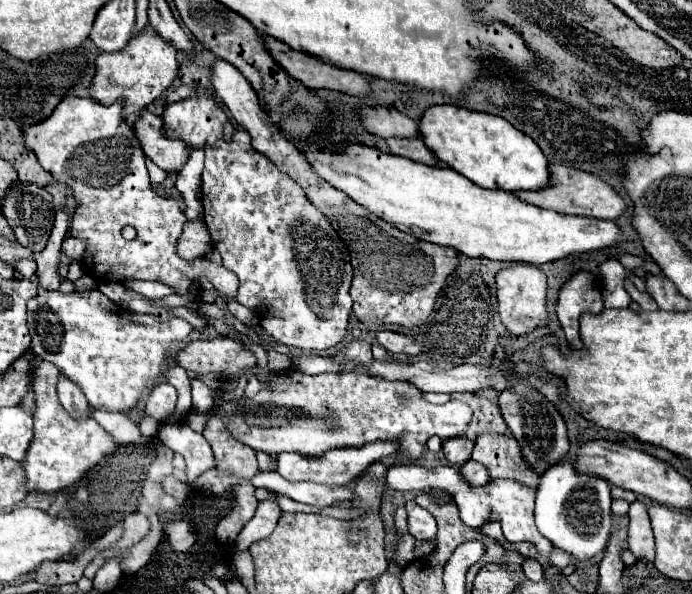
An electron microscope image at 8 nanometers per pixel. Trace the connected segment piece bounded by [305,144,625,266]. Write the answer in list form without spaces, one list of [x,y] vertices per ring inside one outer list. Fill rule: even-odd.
[[[345,144],[343,154],[339,156],[331,152],[305,152],[305,158],[323,180],[345,192],[349,198],[353,198],[357,204],[365,206],[373,214],[391,222],[399,230],[439,246],[451,246],[469,258],[525,262],[525,264],[539,266],[539,264],[563,260],[571,254],[585,254],[585,252],[617,246],[625,240],[623,230],[611,220],[569,216],[569,214],[559,214],[555,210],[539,208],[535,204],[525,204],[513,192],[479,188],[477,184],[473,184],[471,180],[467,180],[465,176],[461,176],[451,168],[437,168],[437,166],[411,162],[401,156],[379,152],[377,148],[369,148],[361,144]]]

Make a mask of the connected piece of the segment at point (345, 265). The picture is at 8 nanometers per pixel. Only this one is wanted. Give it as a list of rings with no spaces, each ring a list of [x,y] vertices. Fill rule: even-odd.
[[[237,130],[231,142],[221,140],[221,144],[205,146],[201,202],[205,214],[203,220],[213,238],[213,246],[221,252],[223,266],[239,276],[237,300],[255,312],[259,310],[263,330],[277,342],[301,350],[327,350],[339,344],[351,314],[349,288],[353,268],[349,252],[323,212],[307,200],[303,188],[279,172],[267,156],[257,152],[245,130]]]

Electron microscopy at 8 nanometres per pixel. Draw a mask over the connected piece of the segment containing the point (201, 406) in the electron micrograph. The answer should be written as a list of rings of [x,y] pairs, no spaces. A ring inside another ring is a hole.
[[[197,378],[191,382],[191,395],[193,410],[197,412],[209,412],[215,406],[215,398],[211,390]]]

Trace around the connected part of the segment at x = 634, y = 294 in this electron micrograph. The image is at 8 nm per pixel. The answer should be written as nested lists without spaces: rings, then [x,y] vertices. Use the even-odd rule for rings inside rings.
[[[625,278],[625,290],[627,290],[629,296],[641,306],[641,310],[657,310],[655,300],[653,300],[647,292],[639,292],[639,290],[633,286],[633,282],[631,282],[629,278]]]

